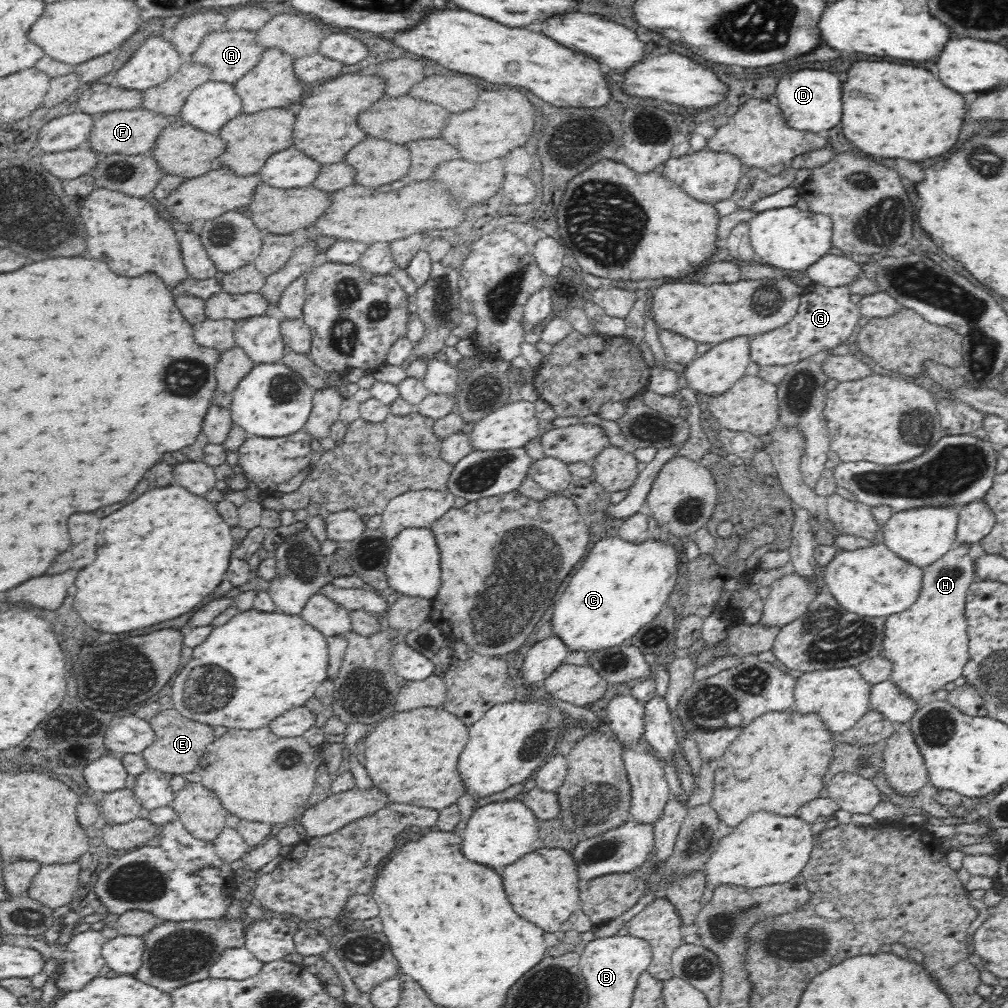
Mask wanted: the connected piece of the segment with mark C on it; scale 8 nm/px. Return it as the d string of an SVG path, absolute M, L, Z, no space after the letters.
M618 536L596 541L591 545L582 567L567 579L566 590L554 604L550 620L552 635L556 635L569 652L588 654L622 644L658 616L676 584L679 560L669 543L652 538L641 543L628 542Z

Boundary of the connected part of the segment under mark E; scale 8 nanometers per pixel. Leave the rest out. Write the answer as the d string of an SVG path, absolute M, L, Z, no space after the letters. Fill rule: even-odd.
M171 706L164 707L149 720L154 729L155 740L141 755L150 770L170 773L173 775L195 772L203 757L206 747L216 739L214 727L186 718Z

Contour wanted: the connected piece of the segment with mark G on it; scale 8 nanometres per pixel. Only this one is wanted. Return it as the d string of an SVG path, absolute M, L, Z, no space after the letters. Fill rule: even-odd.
M818 283L810 286L802 295L798 312L787 325L750 338L750 360L758 366L792 366L793 363L798 361L819 357L820 353L846 342L850 336L856 333L858 319L861 318L859 303L852 302L850 295L851 292L848 286L827 287Z

